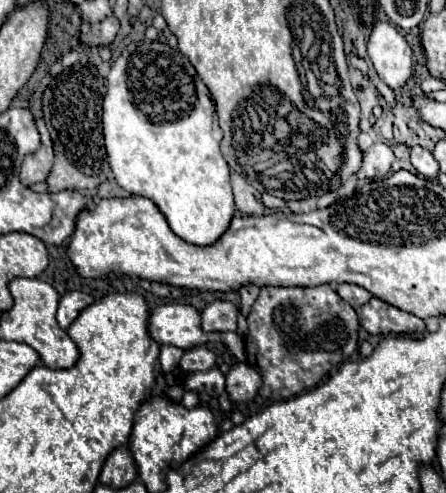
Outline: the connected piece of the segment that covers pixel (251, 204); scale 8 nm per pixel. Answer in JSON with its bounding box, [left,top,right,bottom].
[232,174,264,214]

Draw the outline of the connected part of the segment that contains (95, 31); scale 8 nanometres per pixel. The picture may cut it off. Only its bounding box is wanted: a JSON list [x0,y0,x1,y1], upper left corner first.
[80,16,118,46]

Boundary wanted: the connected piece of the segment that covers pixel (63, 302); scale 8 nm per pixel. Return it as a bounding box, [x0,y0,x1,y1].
[56,290,94,330]

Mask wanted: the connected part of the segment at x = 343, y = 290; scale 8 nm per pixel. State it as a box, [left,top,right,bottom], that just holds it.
[336,284,372,310]

